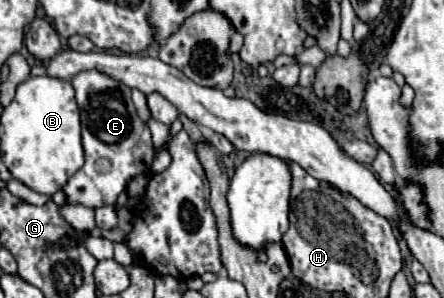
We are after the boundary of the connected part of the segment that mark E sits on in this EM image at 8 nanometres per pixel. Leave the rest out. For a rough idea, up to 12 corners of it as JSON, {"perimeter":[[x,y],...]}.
{"perimeter":[[72,76],[86,164],[70,204],[114,204],[156,158],[130,88]]}

